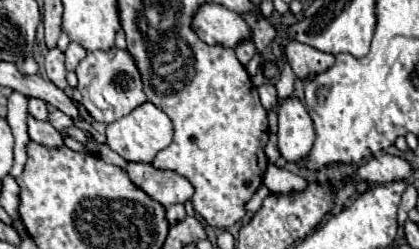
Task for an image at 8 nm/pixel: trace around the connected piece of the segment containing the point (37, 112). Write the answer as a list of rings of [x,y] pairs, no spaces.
[[[29,98],[29,114],[37,120],[47,120],[47,104],[39,98]]]

